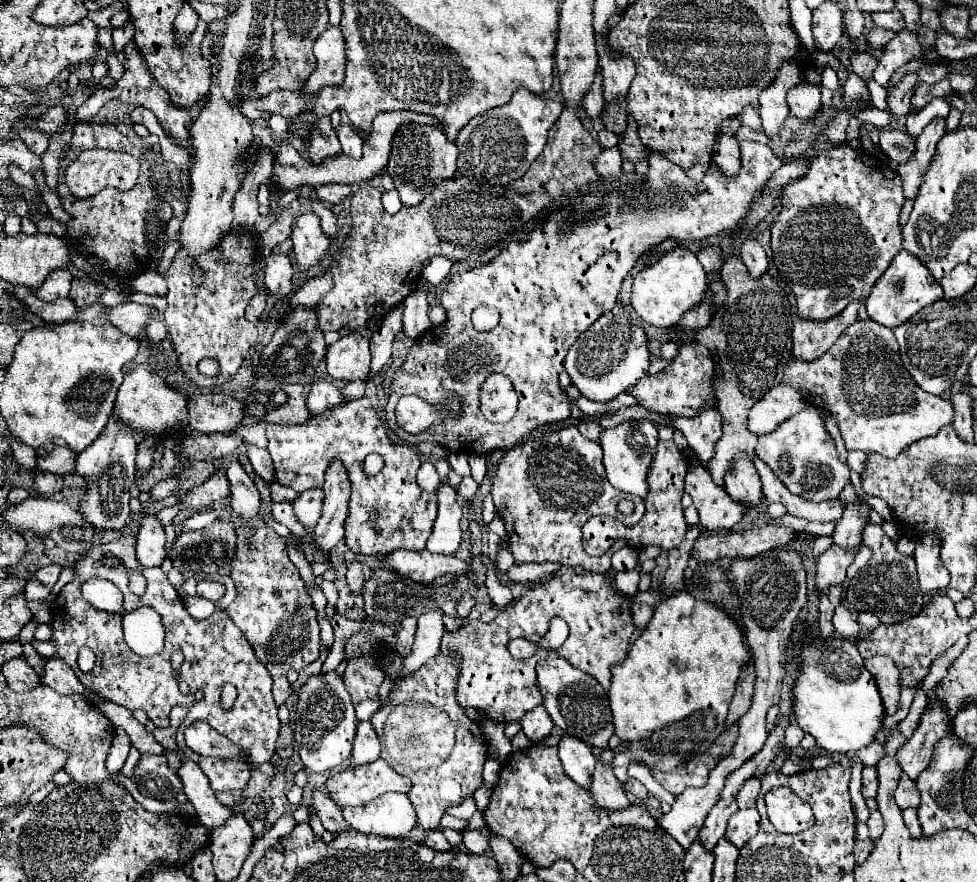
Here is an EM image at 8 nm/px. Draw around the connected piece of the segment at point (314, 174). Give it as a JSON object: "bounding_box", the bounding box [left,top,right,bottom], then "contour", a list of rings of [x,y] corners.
{"bounding_box":[272,112,432,192],"contour":[[[382,112],[380,116],[376,116],[374,120],[374,130],[370,132],[368,140],[364,140],[364,154],[360,160],[352,160],[342,156],[324,160],[322,164],[310,164],[306,162],[288,140],[278,142],[278,150],[274,152],[274,168],[272,168],[272,184],[280,190],[280,192],[288,192],[300,184],[310,184],[310,186],[320,186],[320,184],[360,184],[364,180],[374,178],[388,162],[388,152],[390,152],[390,142],[392,136],[396,134],[396,128],[400,124],[406,122],[426,122],[432,124],[432,120],[428,120],[428,116],[420,116],[416,112]]]}

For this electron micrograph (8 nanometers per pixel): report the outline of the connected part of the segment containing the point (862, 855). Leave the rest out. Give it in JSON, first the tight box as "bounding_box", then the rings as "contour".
{"bounding_box":[853,838,872,864],"contour":[[[868,838],[868,840],[858,840],[853,849],[856,864],[862,864],[862,862],[865,862],[871,851],[872,840],[870,840],[870,838]]]}

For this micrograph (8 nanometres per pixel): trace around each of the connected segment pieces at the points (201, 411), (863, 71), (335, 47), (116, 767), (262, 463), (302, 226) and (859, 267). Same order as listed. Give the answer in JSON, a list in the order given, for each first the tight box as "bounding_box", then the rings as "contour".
[{"bounding_box":[188,394,244,434],"contour":[[[194,394],[188,400],[190,428],[204,434],[232,432],[244,426],[244,418],[244,404],[226,394]]]},{"bounding_box":[850,54,878,82],"contour":[[[854,54],[850,70],[868,82],[872,78],[872,70],[876,68],[876,64],[878,64],[878,59],[874,55]]]},{"bounding_box":[302,24,346,94],"contour":[[[328,24],[328,28],[314,42],[314,56],[318,60],[318,68],[308,78],[302,92],[316,94],[326,84],[344,82],[346,70],[346,44],[340,26]]]},{"bounding_box":[106,730,130,774],"contour":[[[116,730],[114,742],[112,742],[108,758],[106,758],[106,770],[110,774],[118,774],[120,772],[120,768],[124,766],[124,762],[128,758],[128,750],[130,750],[130,738],[126,736],[124,730]]]},{"bounding_box":[246,444,274,482],"contour":[[[246,444],[246,448],[248,448],[248,460],[250,460],[254,472],[262,480],[272,482],[274,480],[274,464],[272,464],[268,450],[260,450],[256,444]]]},{"bounding_box":[290,212,330,278],"contour":[[[306,212],[298,218],[290,238],[294,242],[292,252],[296,256],[300,278],[304,278],[318,262],[322,262],[330,248],[330,240],[320,232],[320,218],[314,212]]]},{"bounding_box":[772,146,904,320],"contour":[[[852,146],[820,154],[802,178],[784,186],[782,212],[772,224],[772,252],[780,276],[790,284],[798,300],[798,312],[806,320],[828,320],[840,314],[850,302],[864,304],[876,280],[886,272],[896,252],[902,248],[900,208],[904,204],[902,180],[884,160]]]}]

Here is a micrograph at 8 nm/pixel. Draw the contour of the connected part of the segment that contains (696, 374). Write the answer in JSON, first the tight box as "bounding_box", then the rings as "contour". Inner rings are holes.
{"bounding_box":[632,344,712,416],"contour":[[[680,344],[678,354],[672,364],[658,372],[656,376],[644,376],[632,388],[632,396],[648,410],[660,414],[676,414],[676,416],[694,416],[700,408],[712,400],[712,390],[708,388],[708,380],[712,378],[712,360],[708,356],[708,348],[702,344]]]}

